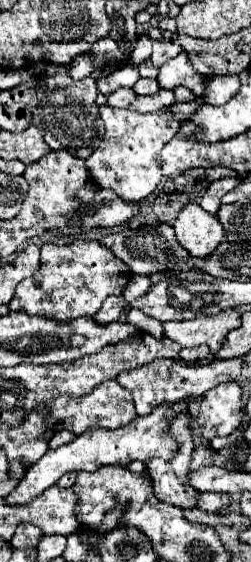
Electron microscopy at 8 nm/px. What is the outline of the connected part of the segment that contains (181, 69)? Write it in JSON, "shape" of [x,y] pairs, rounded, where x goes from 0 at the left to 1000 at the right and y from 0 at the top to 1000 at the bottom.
{"shape":[[[741,91],[685,101],[677,109],[661,109],[637,119],[629,148],[637,148],[645,158],[693,158],[701,151],[733,151],[733,155],[765,158],[781,169],[805,169],[805,162],[821,155],[813,151],[813,133],[773,123]]]}

